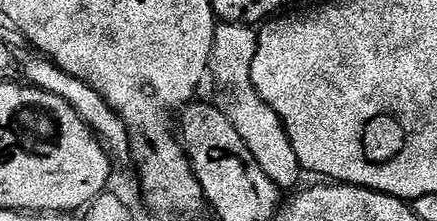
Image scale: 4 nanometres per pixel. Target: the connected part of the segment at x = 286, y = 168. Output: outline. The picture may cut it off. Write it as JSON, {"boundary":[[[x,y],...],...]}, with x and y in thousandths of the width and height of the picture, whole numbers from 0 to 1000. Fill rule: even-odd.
{"boundary":[[[497,104],[485,213],[481,362],[503,394],[501,484],[510,493],[547,620],[570,665],[586,742],[609,778],[643,860],[675,855],[691,801],[682,697],[673,697],[664,624],[627,498],[590,425],[577,380],[581,244],[590,226],[586,186],[590,145],[584,122],[563,109]]]}

